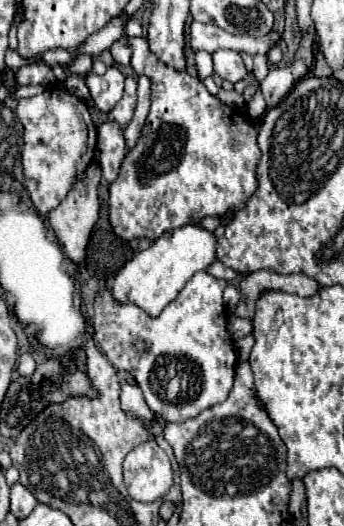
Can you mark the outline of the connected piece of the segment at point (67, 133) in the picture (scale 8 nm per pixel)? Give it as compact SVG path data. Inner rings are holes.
M48 87L42 95L20 99L16 117L24 125L24 177L26 189L40 215L50 213L70 191L78 173L94 159L96 127L84 103L72 97L64 87Z

